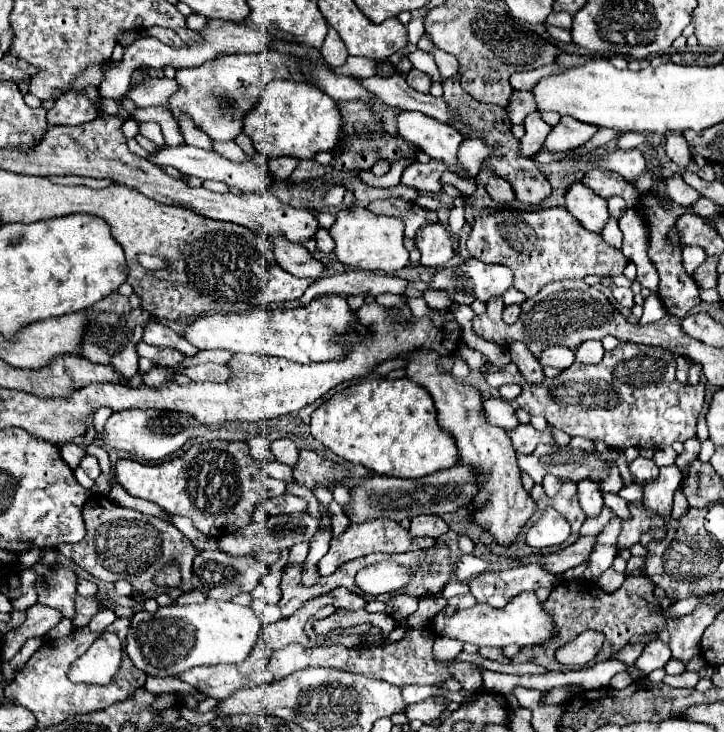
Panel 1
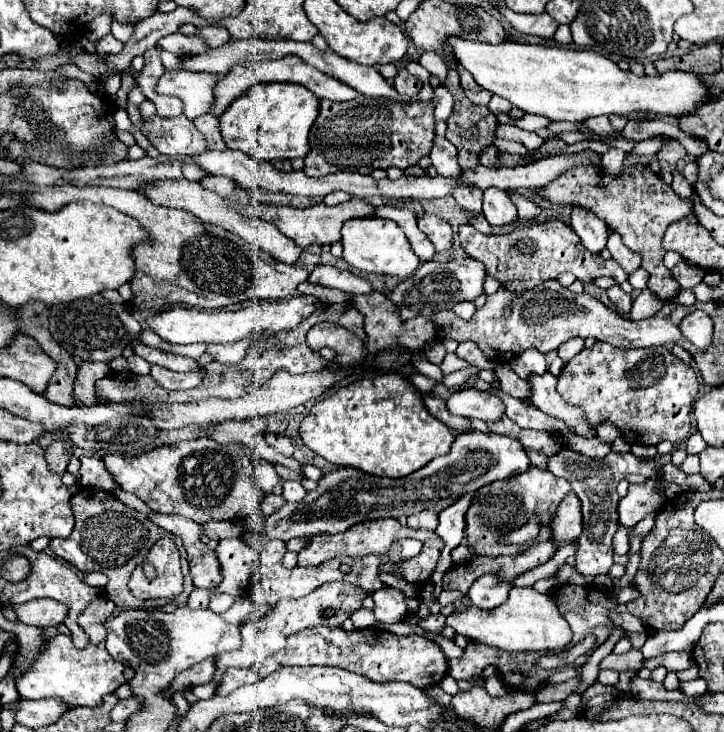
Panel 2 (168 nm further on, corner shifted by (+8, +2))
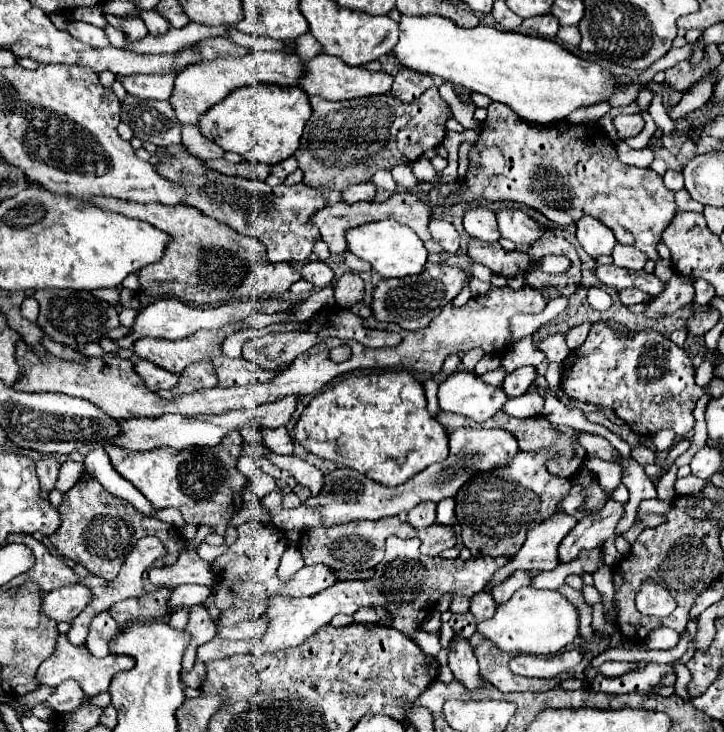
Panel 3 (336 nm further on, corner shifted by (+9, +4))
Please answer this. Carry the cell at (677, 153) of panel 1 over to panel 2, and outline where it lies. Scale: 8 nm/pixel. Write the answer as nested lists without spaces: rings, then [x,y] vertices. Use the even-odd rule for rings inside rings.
[[[677,170],[673,172],[673,184],[671,184],[671,188],[673,188],[681,198],[693,200],[693,186],[691,186]]]

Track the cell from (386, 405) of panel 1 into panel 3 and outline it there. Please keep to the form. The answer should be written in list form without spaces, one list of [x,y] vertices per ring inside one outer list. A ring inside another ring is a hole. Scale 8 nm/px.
[[[406,370],[348,376],[332,388],[316,394],[300,414],[300,420],[294,426],[294,436],[308,452],[340,466],[354,468],[384,486],[406,482],[426,466],[448,456],[448,434],[444,426],[428,414],[424,386]]]

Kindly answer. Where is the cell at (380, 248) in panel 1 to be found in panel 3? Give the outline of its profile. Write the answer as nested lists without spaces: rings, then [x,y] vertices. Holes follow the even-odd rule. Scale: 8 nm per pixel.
[[[382,220],[382,222],[370,222],[364,226],[356,226],[346,230],[346,242],[348,250],[368,262],[374,272],[378,272],[382,278],[402,278],[402,276],[412,276],[420,274],[424,270],[428,252],[422,244],[422,240],[416,236],[416,232],[408,226],[402,226],[392,220]]]

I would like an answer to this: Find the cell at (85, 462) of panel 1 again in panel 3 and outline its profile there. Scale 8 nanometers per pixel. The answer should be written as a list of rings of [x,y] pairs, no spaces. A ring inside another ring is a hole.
[[[96,448],[92,450],[86,460],[84,460],[84,468],[88,470],[90,476],[94,476],[112,496],[118,496],[118,498],[124,498],[128,500],[132,506],[136,506],[142,514],[150,516],[154,512],[152,504],[128,482],[124,480],[110,464],[110,458],[108,454],[102,450],[102,448]]]

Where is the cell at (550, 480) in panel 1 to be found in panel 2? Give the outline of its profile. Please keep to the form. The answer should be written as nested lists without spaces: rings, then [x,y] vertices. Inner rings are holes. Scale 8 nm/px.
[[[479,430],[459,432],[447,456],[431,460],[427,466],[405,478],[369,476],[357,468],[339,468],[335,472],[327,472],[319,480],[319,486],[307,492],[301,502],[287,502],[275,514],[267,516],[265,536],[287,542],[297,536],[309,538],[317,534],[339,534],[365,520],[399,518],[421,510],[441,512],[461,496],[475,492],[485,484],[525,472],[529,464],[527,452],[509,436],[485,434]]]

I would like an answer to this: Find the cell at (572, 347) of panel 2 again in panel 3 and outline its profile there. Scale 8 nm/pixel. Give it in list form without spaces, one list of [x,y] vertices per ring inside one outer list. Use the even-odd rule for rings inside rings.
[[[552,334],[552,336],[544,338],[544,340],[540,340],[536,346],[538,346],[538,350],[542,350],[546,354],[546,358],[550,362],[558,362],[558,364],[564,362],[566,356],[570,354],[570,348],[566,346],[564,334]]]

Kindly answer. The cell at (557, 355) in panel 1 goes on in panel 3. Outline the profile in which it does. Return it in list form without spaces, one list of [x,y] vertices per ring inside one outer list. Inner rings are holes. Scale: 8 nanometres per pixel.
[[[522,366],[522,368],[514,370],[512,374],[508,374],[508,376],[504,378],[502,388],[504,388],[504,392],[506,392],[510,398],[522,396],[522,394],[528,390],[528,386],[534,382],[536,374],[538,374],[538,372],[536,372],[534,366]]]

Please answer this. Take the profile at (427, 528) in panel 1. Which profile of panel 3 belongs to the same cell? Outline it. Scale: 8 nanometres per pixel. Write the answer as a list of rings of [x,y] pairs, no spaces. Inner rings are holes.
[[[420,502],[408,512],[408,524],[414,528],[428,528],[436,522],[436,504],[434,502]]]

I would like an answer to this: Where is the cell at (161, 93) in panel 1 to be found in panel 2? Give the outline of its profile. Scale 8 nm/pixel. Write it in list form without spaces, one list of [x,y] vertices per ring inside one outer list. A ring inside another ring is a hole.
[[[165,72],[159,78],[157,92],[167,96],[177,96],[183,102],[183,114],[189,120],[203,116],[215,104],[213,88],[221,80],[217,74],[205,72]]]

